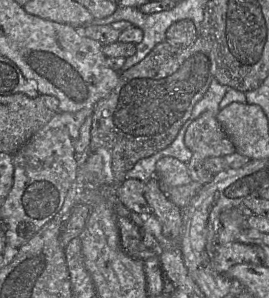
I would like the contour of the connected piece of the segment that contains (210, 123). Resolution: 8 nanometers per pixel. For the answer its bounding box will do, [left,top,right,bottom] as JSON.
[184,112,236,185]

